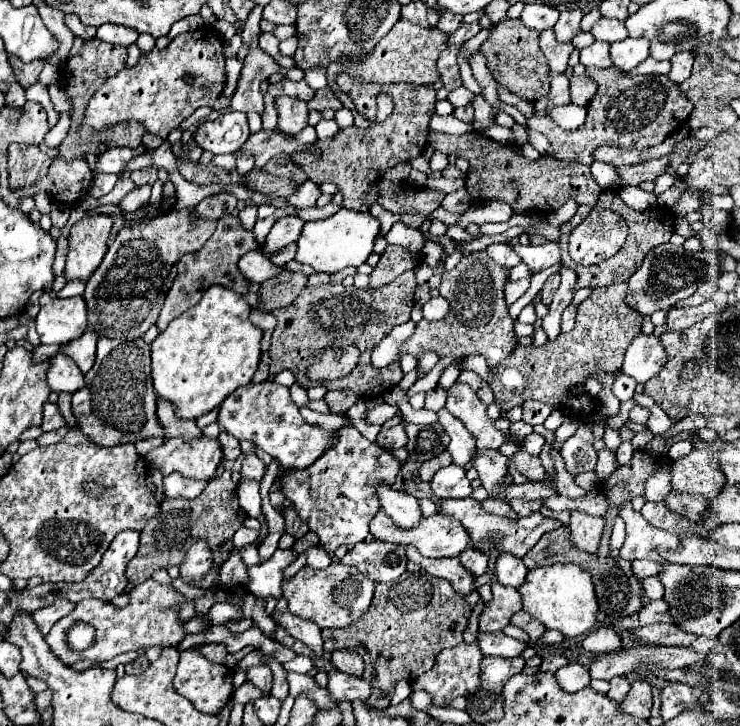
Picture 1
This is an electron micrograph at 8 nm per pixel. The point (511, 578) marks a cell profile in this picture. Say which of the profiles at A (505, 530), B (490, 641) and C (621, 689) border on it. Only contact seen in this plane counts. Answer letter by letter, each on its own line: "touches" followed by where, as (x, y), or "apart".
A: touches (512, 554)
B: apart
C: apart

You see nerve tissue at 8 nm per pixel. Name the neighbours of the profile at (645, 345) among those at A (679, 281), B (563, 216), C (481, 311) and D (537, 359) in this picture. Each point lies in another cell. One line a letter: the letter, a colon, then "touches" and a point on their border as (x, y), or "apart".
A: apart
B: apart
C: apart
D: touches (626, 351)

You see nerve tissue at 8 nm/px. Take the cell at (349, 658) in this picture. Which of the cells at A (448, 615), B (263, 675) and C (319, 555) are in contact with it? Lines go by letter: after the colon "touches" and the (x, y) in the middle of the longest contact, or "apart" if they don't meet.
A: touches (354, 652)
B: apart
C: apart

